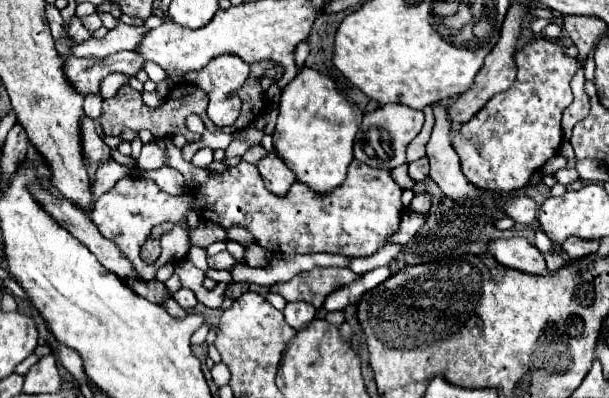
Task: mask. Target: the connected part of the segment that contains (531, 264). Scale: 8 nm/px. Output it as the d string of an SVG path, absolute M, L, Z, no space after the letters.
M507 238L495 240L489 244L489 252L497 258L497 262L515 268L525 274L547 274L543 254L529 244L525 238Z

